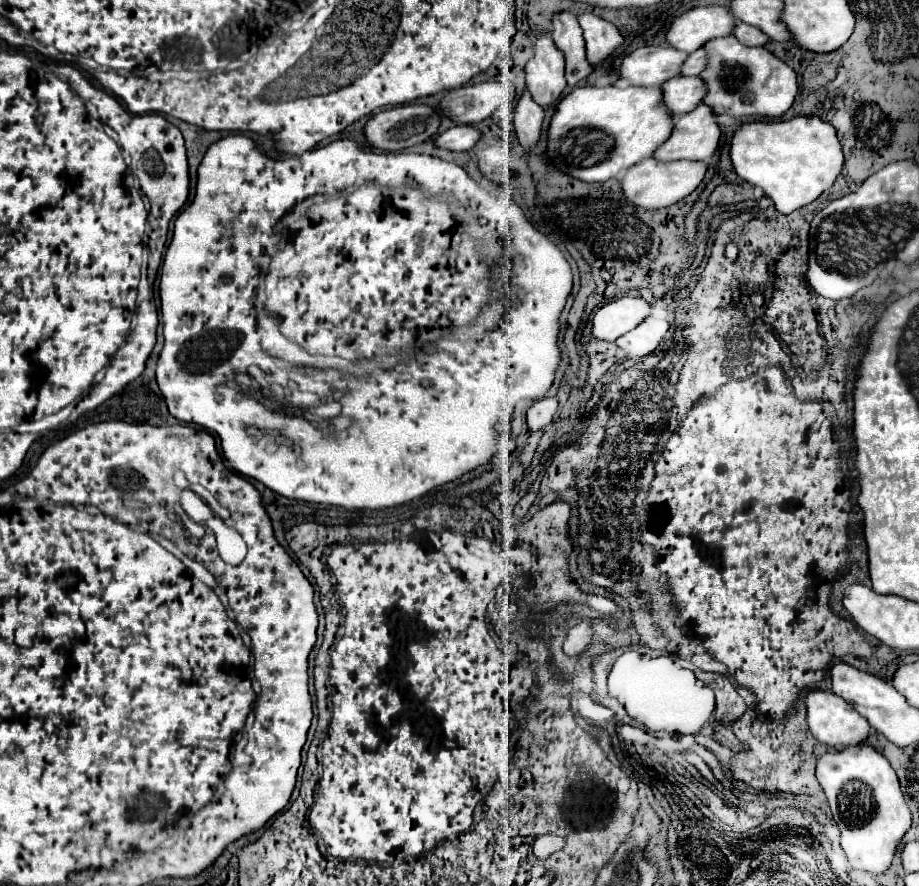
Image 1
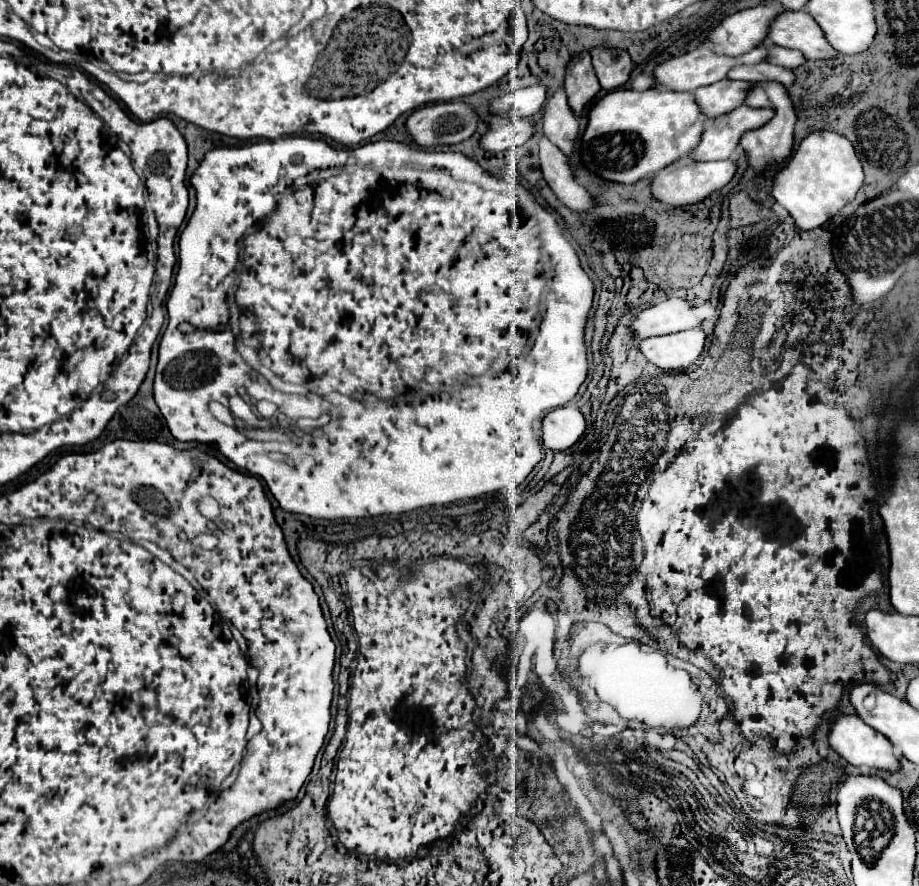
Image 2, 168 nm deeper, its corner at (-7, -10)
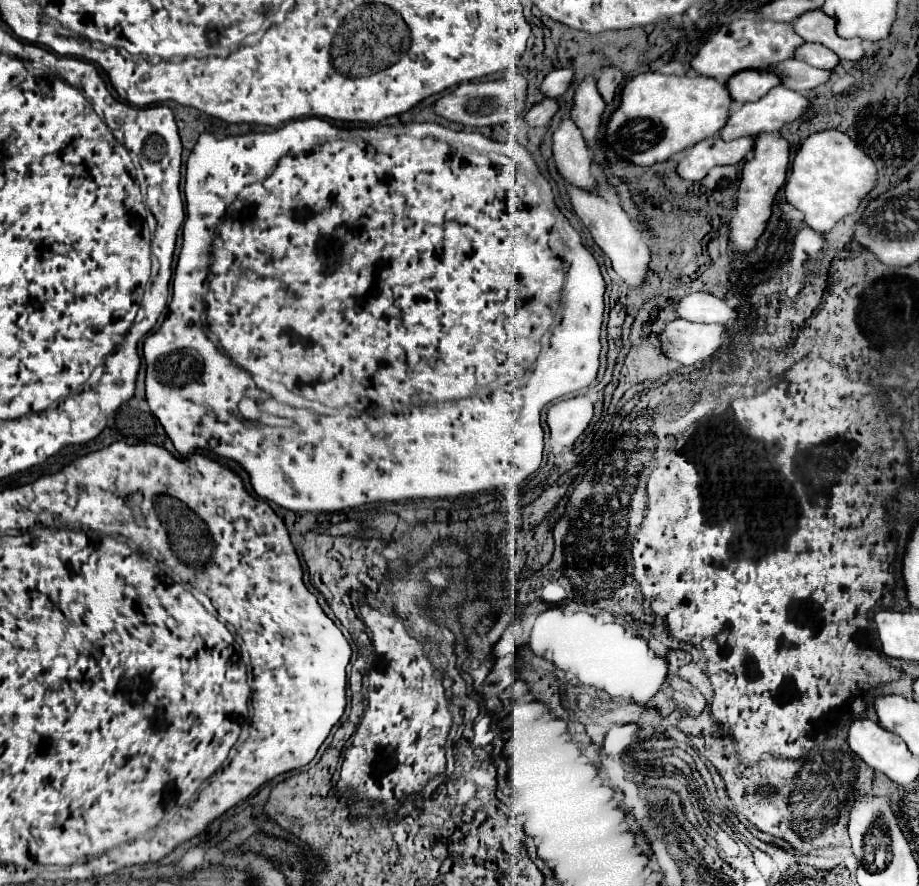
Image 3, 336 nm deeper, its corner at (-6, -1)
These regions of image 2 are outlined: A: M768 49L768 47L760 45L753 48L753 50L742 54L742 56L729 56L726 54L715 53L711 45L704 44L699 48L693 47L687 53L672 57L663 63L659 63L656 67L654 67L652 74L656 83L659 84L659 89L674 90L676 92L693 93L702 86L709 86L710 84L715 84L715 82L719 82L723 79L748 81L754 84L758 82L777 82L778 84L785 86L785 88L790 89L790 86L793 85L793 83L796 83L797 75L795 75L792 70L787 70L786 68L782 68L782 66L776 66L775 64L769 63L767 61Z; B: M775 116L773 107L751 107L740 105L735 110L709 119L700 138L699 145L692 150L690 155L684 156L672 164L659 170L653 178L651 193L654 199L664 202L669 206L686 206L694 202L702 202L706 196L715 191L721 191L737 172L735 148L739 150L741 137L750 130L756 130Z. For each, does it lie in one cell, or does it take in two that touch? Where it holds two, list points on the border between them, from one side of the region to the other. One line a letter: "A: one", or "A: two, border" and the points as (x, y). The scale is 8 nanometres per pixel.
A: two, border (766, 61), (736, 65), (727, 73), (727, 78)
B: two, border (689, 155), (697, 161), (734, 158)

